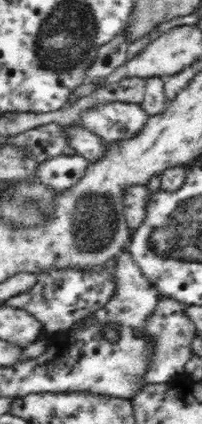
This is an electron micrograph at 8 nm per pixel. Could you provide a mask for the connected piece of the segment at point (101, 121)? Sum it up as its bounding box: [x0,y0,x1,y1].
[78,101,148,144]

